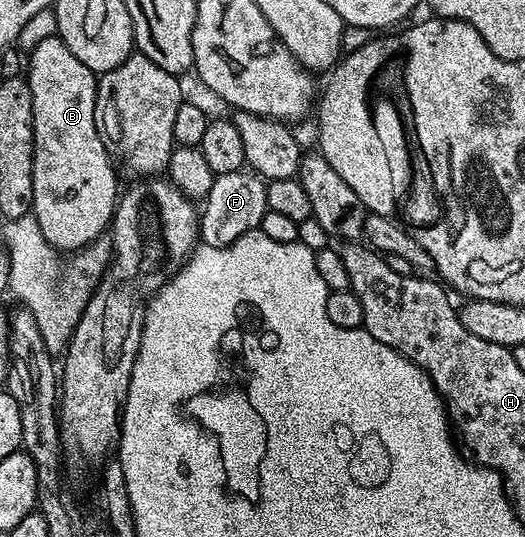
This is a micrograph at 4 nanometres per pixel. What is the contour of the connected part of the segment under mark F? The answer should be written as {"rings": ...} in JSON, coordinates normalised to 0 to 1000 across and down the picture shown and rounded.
{"rings":[[[459,317],[413,326],[404,352],[392,363],[379,402],[379,443],[400,462],[430,462],[446,454],[465,434],[490,428],[509,382],[509,339],[486,320]]]}

